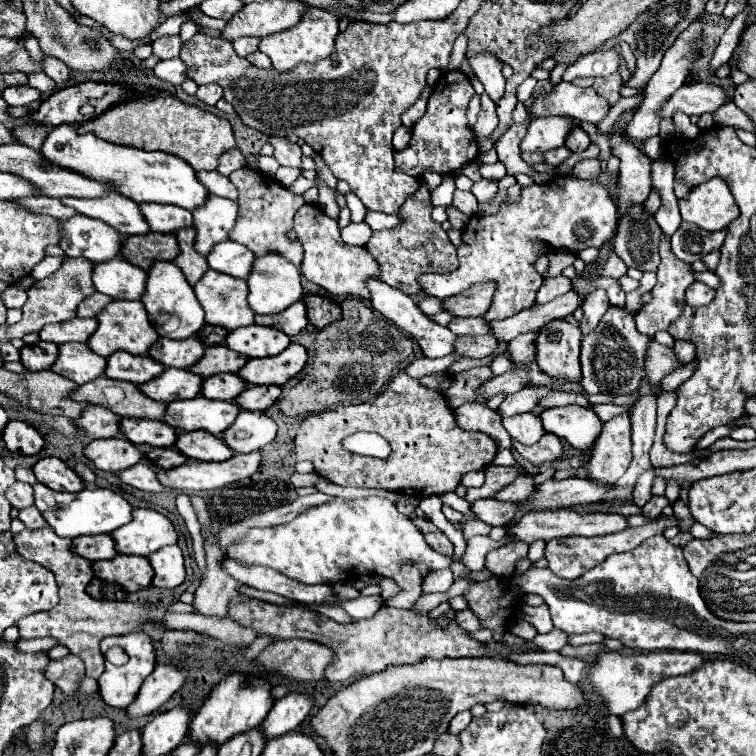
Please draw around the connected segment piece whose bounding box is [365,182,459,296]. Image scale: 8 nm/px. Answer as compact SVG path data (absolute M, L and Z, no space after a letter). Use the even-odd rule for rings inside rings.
M421 182L419 190L403 204L399 216L403 216L403 224L393 230L381 230L371 236L367 242L367 252L377 260L379 264L379 278L387 282L393 288L399 288L401 292L413 296L419 292L417 276L429 274L429 272L453 272L459 266L457 260L457 248L447 238L447 232L441 228L441 224L431 220L431 202L429 202L429 190Z

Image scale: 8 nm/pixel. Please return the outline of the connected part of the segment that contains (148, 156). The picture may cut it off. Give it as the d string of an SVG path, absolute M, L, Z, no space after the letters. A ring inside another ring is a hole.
M61 124L53 128L47 134L47 140L43 140L41 156L61 168L67 168L71 172L77 172L81 176L87 176L91 180L101 180L105 184L111 182L111 186L135 200L141 202L161 202L161 204L175 204L187 210L193 210L197 206L203 206L207 198L205 186L195 178L195 170L187 166L181 158L165 152L145 152L139 148L127 148L117 146L111 142L103 142L93 134L77 134L77 126L73 124Z

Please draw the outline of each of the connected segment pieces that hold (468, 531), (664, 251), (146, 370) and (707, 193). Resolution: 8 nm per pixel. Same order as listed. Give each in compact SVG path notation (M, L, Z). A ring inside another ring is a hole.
M465 520L465 522L461 524L461 532L463 532L465 540L469 540L471 536L477 536L477 534L481 534L481 536L489 536L491 528L493 528L493 526L483 524L481 520Z
M661 234L661 236L663 236L661 246L659 246L661 264L659 264L659 270L657 270L657 284L655 284L655 288L651 290L653 300L651 300L649 304L645 304L645 306L635 314L635 322L637 322L639 332L643 332L643 334L647 334L647 336L653 336L653 334L659 332L659 330L667 330L669 324L679 318L679 314L681 314L681 304L685 302L685 290L687 290L687 286L695 280L695 278L693 278L691 264L681 262L679 258L675 258L675 254L671 252L671 242L669 242L669 238L667 238L665 234Z
M113 352L107 358L105 376L115 380L127 380L133 384L143 384L153 380L163 372L163 364L151 360L151 356L133 356L129 352Z
M711 178L693 188L679 200L679 210L685 222L693 222L707 232L727 228L739 216L733 194L721 178Z

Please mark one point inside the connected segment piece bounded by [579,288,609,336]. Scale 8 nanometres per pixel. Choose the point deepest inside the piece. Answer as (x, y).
(596, 304)

